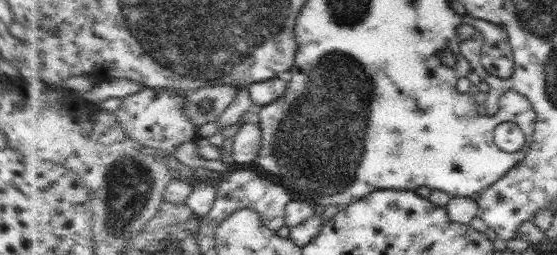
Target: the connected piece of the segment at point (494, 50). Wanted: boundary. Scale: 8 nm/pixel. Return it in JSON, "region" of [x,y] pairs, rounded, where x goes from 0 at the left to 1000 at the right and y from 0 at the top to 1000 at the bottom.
{"region":[[[838,63],[838,86],[871,141],[862,220],[871,275],[905,310],[914,306],[923,275],[923,224],[908,118],[885,86],[853,78],[849,63]]]}

